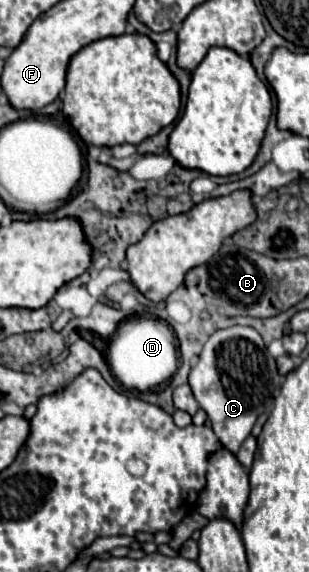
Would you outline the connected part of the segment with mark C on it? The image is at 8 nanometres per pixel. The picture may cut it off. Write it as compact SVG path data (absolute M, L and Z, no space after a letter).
M253 327L217 329L199 355L199 363L189 371L189 385L199 407L207 413L221 445L237 455L245 437L249 437L253 423L261 413L273 407L275 393L281 387L275 359L267 351L261 335Z

